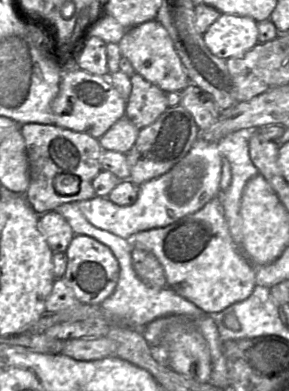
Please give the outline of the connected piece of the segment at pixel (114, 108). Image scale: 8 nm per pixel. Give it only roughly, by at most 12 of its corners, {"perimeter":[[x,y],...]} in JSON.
{"perimeter":[[76,67],[51,102],[54,125],[97,139],[125,116],[107,76]]}

